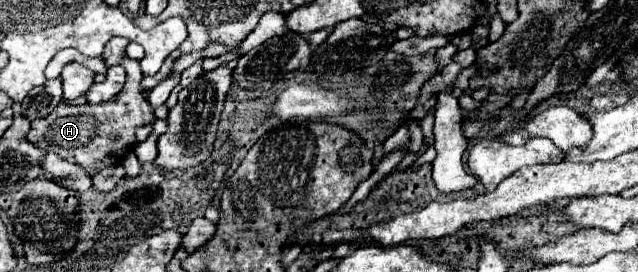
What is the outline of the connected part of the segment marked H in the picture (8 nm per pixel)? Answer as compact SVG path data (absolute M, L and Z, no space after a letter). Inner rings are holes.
M125 60L121 66L127 70L127 82L125 88L113 96L107 102L101 102L97 106L85 104L85 106L69 106L59 104L47 118L33 120L33 126L29 134L25 136L33 146L55 152L63 160L79 164L87 174L95 174L107 166L121 164L127 150L135 146L135 130L143 124L149 124L155 120L153 108L147 102L147 94L141 90L141 68L137 60ZM109 132L119 134L117 140L109 138Z

